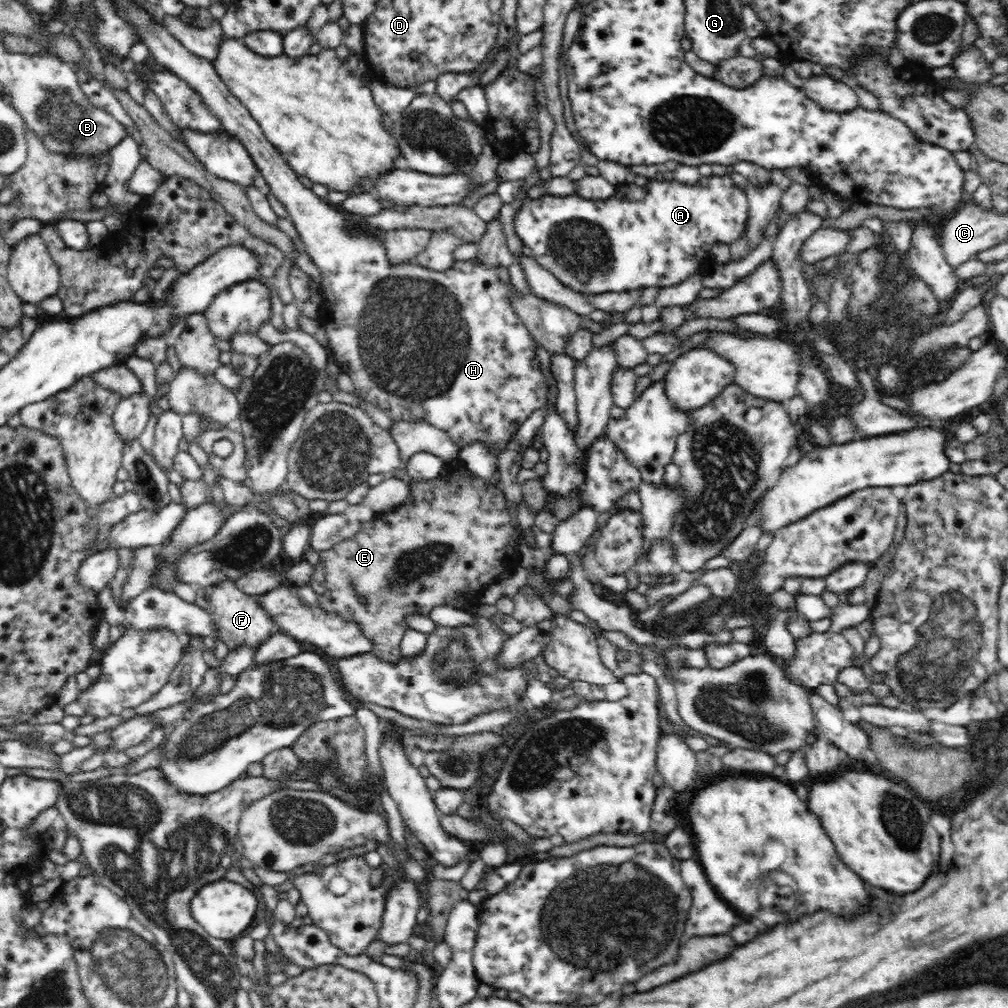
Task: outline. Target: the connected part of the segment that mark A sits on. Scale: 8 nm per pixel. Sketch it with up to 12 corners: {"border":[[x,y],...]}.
{"border":[[729,176],[526,198],[514,230],[585,295],[671,287],[746,230]]}

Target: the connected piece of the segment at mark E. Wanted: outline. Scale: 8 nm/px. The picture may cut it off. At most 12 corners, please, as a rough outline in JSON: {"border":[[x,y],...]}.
{"border":[[458,471],[318,552],[318,606],[384,661],[405,616],[518,560],[501,489]]}

